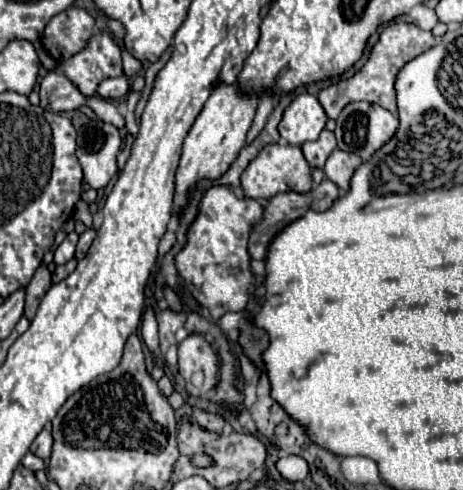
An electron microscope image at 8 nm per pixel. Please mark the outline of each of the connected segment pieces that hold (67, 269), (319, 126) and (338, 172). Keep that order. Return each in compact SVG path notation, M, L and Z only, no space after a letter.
M76 259L68 261L66 265L58 265L56 271L54 271L54 275L52 275L52 283L58 283L58 281L62 281L64 277L68 277L68 275L74 271L74 267L76 267Z
M300 93L284 111L278 131L290 145L304 145L304 141L316 141L320 137L326 121L328 117L320 101L310 93Z
M336 149L326 165L324 165L324 173L330 181L334 181L340 189L340 193L348 193L348 185L350 185L350 179L352 179L352 173L362 165L362 159L354 153L344 153L340 149Z

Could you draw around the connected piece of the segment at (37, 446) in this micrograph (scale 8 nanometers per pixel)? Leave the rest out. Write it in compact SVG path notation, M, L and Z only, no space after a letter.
M42 429L42 431L40 431L40 435L34 439L30 451L32 451L36 457L48 461L48 457L52 455L52 433L50 433L50 429Z

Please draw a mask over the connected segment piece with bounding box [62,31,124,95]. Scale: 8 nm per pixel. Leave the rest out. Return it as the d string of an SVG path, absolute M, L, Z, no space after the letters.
M100 31L90 37L80 53L62 63L62 71L84 95L96 95L104 79L124 75L122 51L108 31Z

